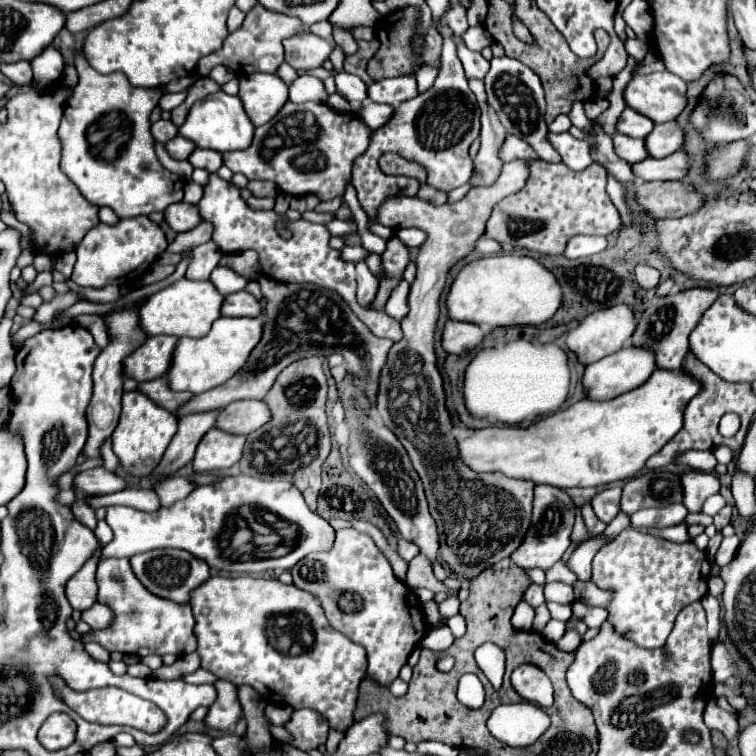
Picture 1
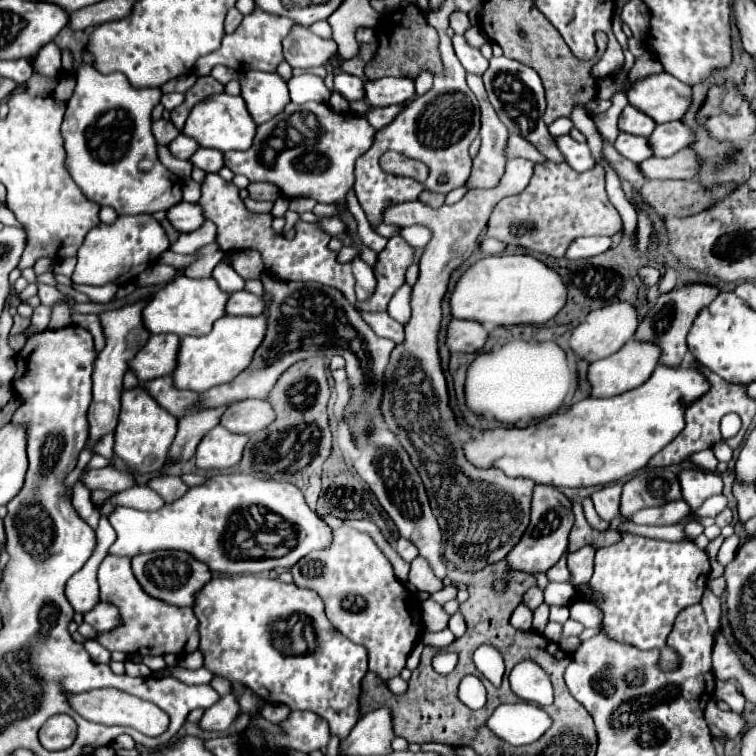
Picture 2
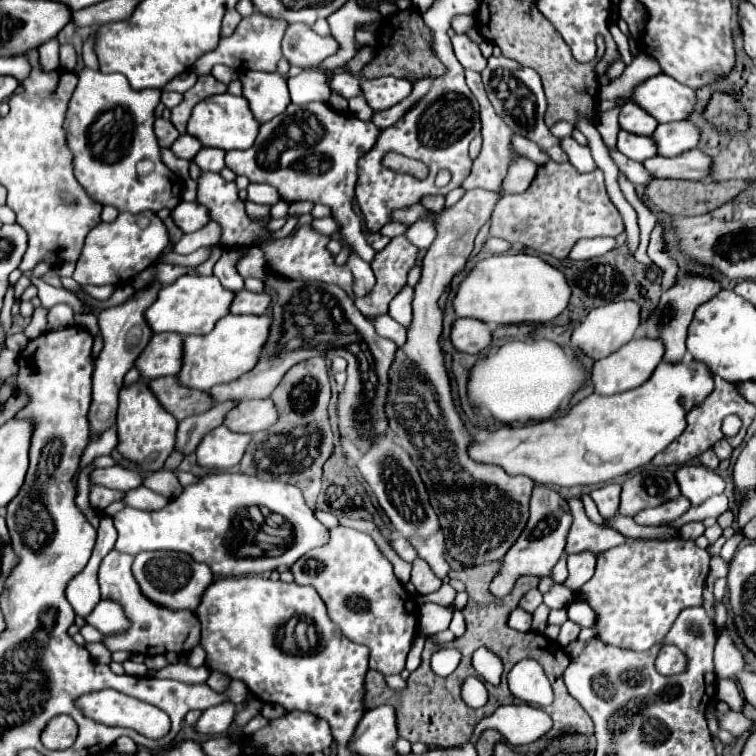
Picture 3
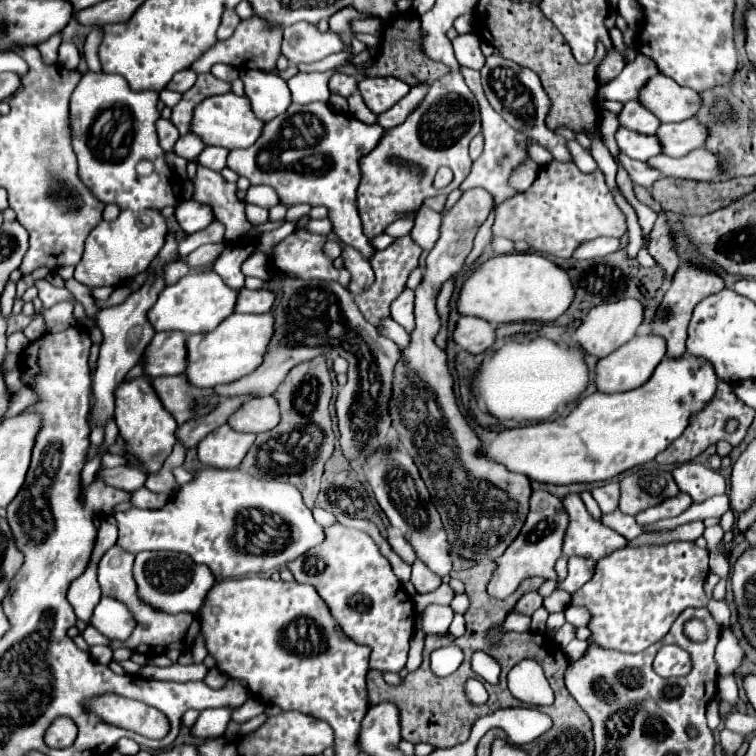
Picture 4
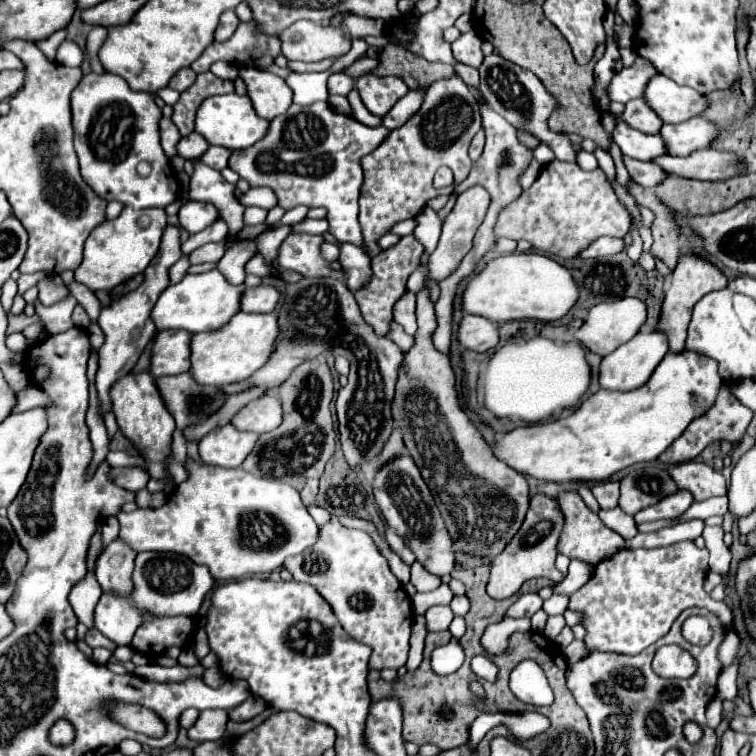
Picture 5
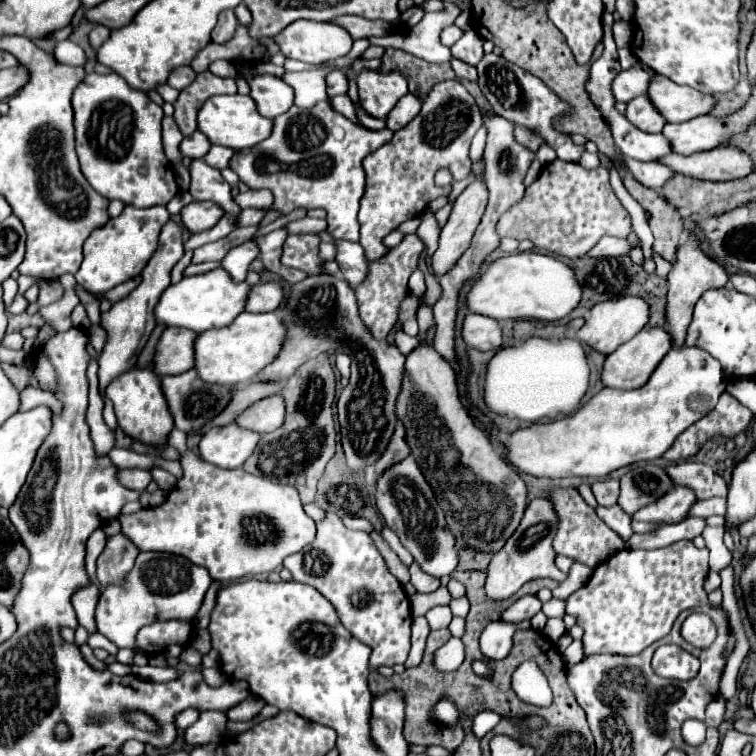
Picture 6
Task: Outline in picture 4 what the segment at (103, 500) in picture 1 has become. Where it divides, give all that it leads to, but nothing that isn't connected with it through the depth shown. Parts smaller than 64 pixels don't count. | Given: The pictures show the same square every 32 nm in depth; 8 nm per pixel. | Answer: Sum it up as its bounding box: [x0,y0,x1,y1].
[132,488,166,508]

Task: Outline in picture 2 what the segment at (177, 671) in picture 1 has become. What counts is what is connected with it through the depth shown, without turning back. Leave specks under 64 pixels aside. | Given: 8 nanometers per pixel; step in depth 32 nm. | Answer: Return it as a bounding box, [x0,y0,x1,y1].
[178,650,204,670]

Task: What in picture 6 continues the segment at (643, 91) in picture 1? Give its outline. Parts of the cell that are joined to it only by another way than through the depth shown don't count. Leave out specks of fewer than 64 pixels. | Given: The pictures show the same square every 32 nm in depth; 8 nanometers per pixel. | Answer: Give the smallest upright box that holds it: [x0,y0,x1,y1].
[648,74,716,122]

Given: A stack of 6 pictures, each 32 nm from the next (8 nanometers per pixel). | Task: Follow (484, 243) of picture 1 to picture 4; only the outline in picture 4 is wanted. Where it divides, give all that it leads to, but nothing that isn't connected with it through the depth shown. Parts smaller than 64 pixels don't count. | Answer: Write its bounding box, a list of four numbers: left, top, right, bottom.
[492,238,514,254]

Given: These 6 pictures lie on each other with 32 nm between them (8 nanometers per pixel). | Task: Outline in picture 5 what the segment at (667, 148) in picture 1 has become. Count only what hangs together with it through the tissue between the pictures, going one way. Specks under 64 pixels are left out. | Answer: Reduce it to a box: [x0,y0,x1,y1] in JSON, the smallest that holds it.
[660,116,720,156]

